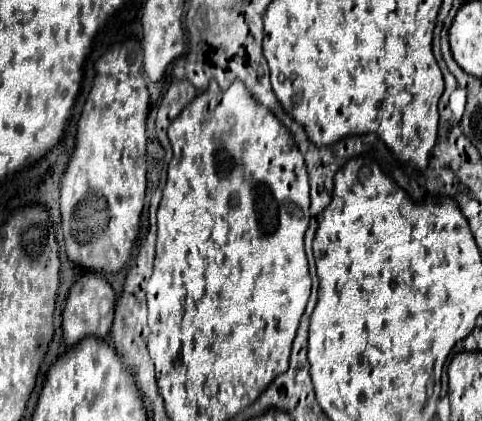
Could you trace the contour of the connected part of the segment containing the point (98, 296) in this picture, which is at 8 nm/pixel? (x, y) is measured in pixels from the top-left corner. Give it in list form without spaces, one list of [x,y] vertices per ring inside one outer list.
[[[87,272],[85,276],[81,276],[69,290],[67,296],[67,304],[63,310],[63,340],[67,344],[67,348],[77,346],[77,342],[81,342],[87,336],[95,336],[95,338],[107,338],[109,330],[111,330],[111,322],[113,322],[113,308],[115,308],[115,290],[111,288],[111,284],[93,272]]]

